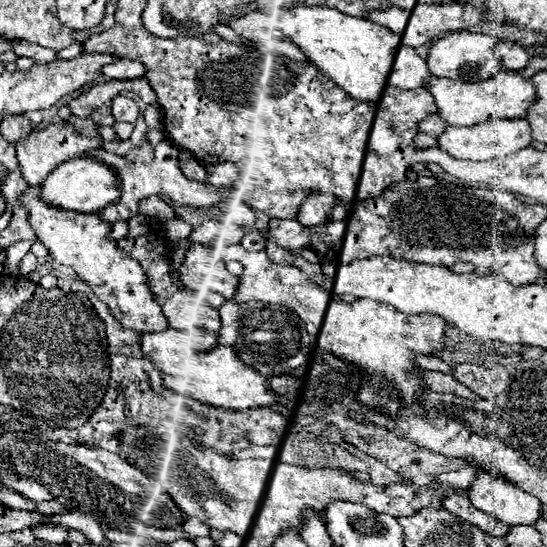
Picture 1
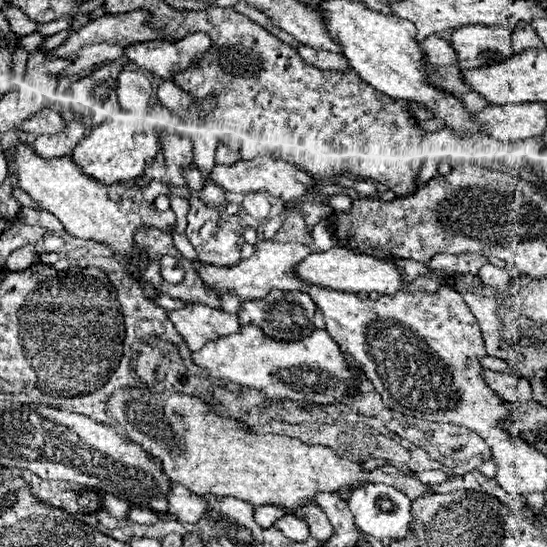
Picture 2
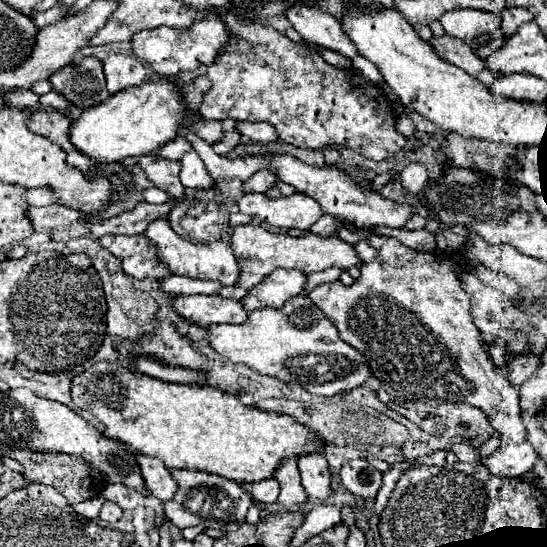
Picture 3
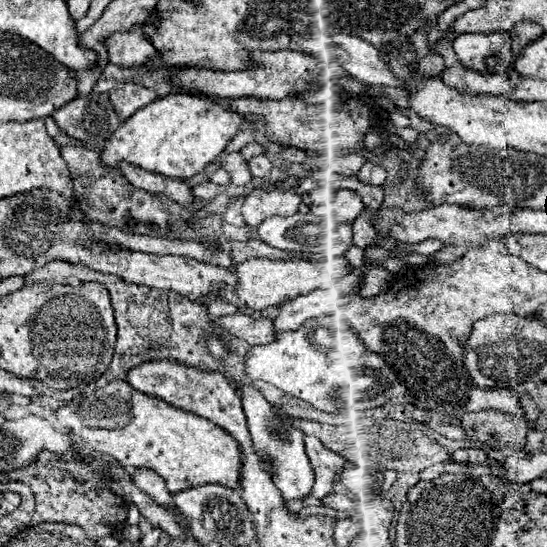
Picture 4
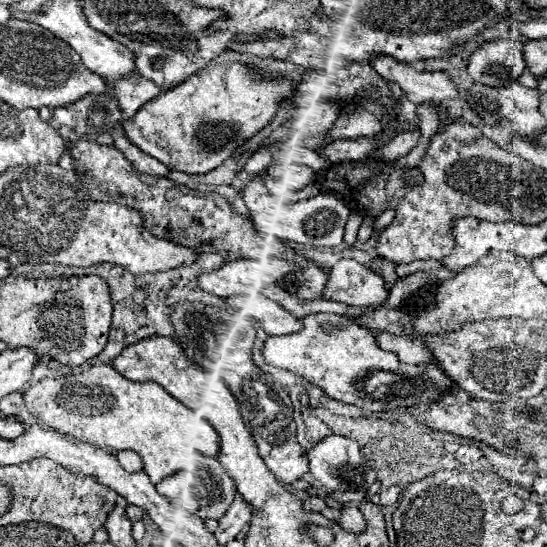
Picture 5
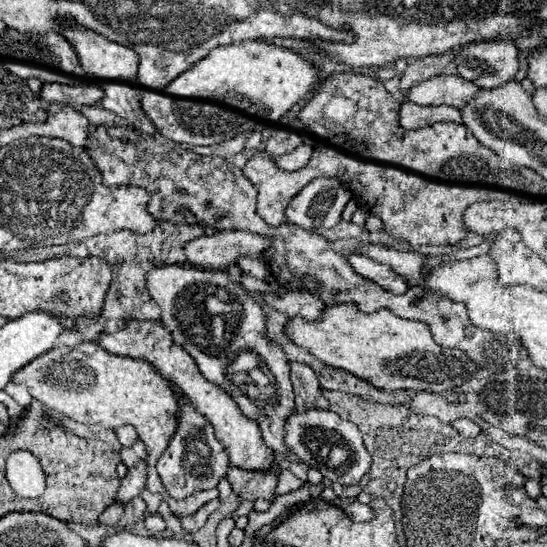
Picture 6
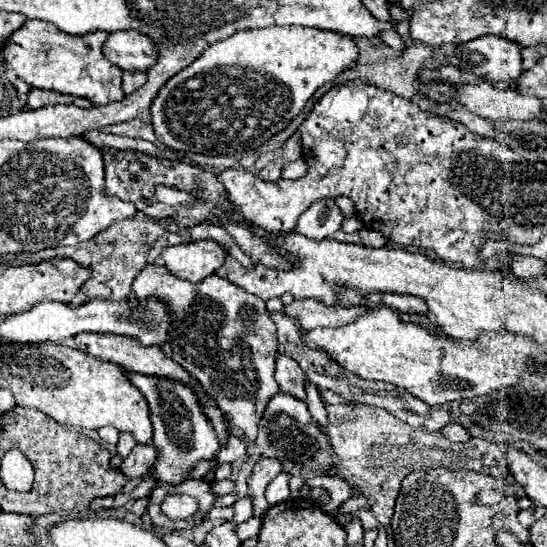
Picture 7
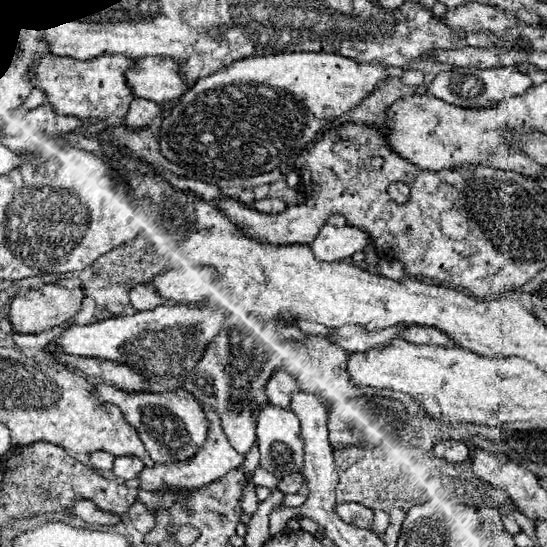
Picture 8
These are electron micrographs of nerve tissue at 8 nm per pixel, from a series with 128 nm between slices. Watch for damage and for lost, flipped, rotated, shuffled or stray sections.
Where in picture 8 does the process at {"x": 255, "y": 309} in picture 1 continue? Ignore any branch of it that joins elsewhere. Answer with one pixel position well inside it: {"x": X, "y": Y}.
{"x": 418, "y": 335}

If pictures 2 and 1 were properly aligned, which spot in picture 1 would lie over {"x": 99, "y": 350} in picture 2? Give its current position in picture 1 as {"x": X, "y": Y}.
{"x": 82, "y": 372}

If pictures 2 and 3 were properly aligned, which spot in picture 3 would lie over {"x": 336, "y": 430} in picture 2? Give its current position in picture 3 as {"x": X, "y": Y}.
{"x": 323, "y": 412}

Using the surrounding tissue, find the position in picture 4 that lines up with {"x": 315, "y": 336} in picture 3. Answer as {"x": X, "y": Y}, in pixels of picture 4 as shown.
{"x": 329, "y": 359}

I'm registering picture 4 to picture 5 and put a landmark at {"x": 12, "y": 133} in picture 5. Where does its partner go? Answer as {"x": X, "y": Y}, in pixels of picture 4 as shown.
{"x": 8, "y": 147}

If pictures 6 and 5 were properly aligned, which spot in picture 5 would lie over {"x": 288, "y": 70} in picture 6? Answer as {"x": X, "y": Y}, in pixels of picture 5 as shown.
{"x": 296, "y": 75}

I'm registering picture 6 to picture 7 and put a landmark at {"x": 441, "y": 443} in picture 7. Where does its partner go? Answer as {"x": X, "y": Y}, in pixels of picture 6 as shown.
{"x": 452, "y": 431}

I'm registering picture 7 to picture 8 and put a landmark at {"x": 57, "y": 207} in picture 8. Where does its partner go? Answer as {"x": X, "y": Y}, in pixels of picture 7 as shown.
{"x": 52, "y": 180}

